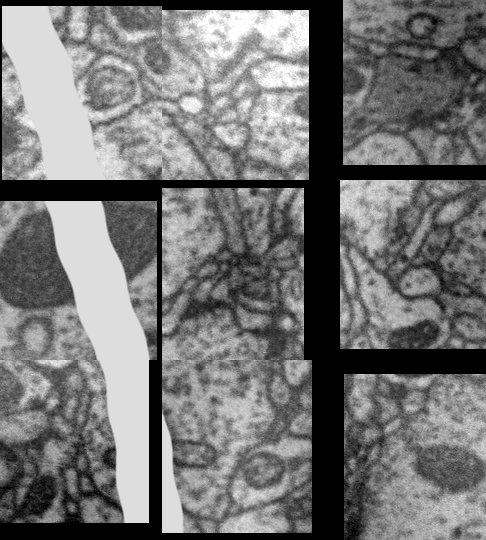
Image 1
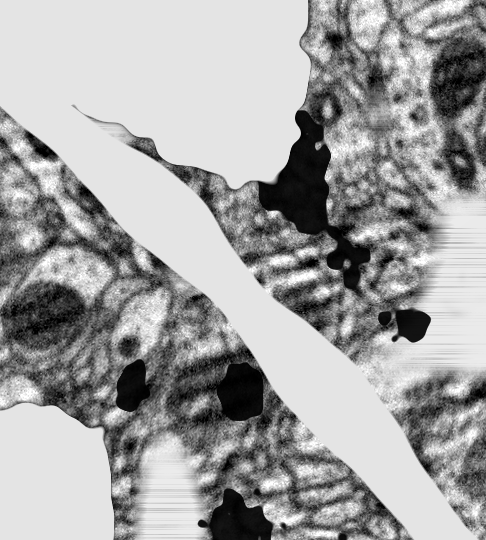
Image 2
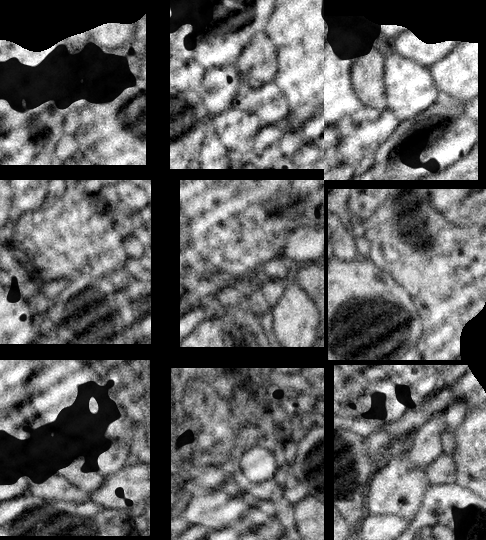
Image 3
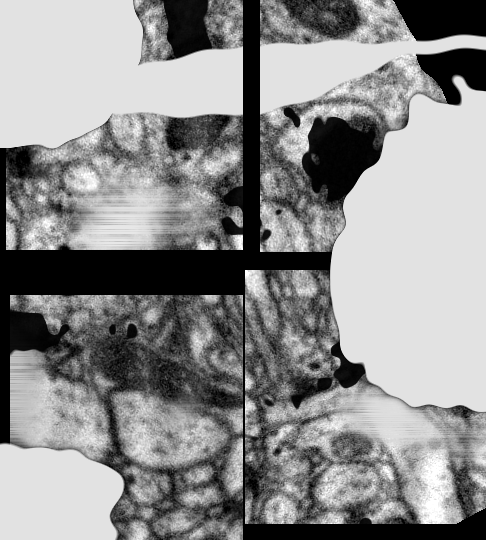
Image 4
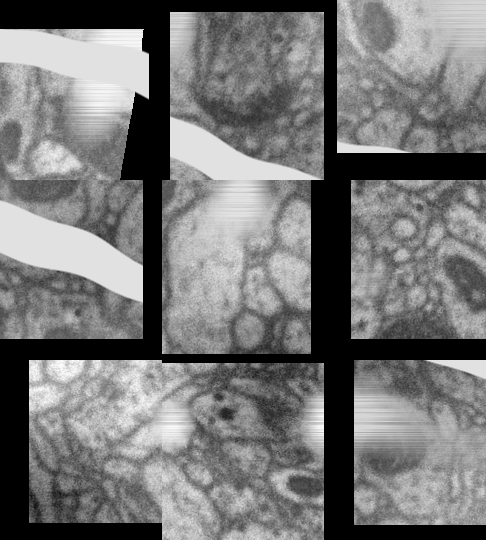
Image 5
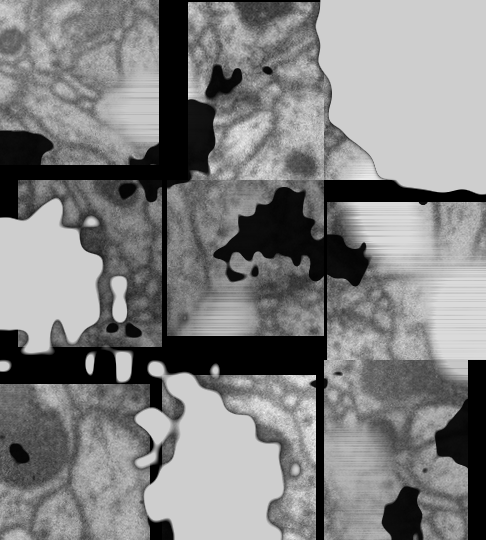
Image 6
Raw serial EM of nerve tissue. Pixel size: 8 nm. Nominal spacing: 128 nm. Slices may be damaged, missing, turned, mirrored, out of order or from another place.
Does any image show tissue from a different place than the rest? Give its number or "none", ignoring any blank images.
1

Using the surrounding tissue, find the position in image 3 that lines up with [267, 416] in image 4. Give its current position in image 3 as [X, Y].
[198, 507]

